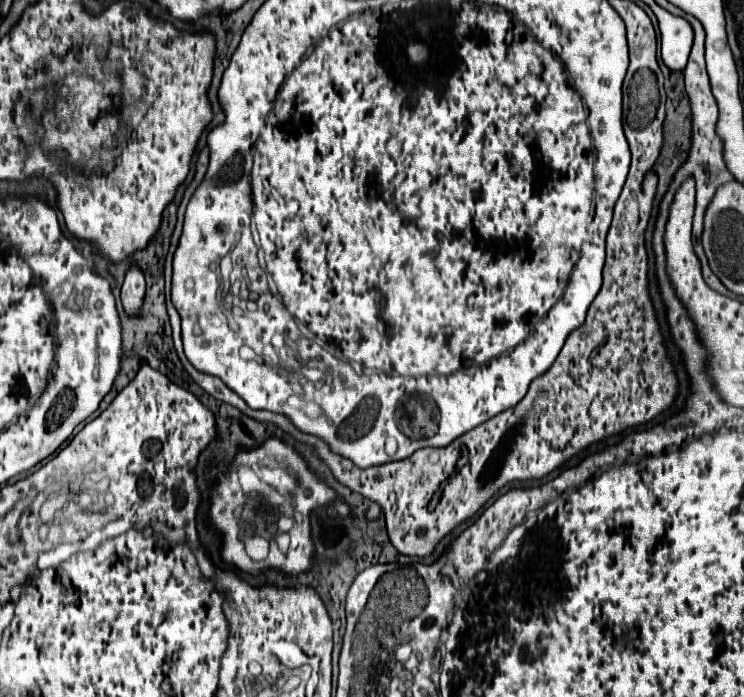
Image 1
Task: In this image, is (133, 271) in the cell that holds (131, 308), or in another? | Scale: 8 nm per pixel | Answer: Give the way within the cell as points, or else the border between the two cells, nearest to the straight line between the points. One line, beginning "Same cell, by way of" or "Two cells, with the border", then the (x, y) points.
Same cell, by way of (127, 290)

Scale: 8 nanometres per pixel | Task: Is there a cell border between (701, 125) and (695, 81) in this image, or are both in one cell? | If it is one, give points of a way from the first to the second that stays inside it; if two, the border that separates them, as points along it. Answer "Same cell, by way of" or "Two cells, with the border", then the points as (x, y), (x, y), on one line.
Same cell, by way of (697, 106)

